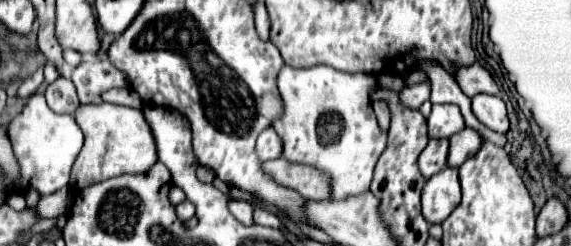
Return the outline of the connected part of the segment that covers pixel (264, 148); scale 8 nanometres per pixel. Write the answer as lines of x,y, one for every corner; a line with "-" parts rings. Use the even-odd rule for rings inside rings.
273,127
265,129
265,131
259,135
257,145
255,145
257,157
259,157
261,161
269,161
269,159
277,159
277,157
281,157
281,149
283,149
281,139
277,137
277,133
275,133

